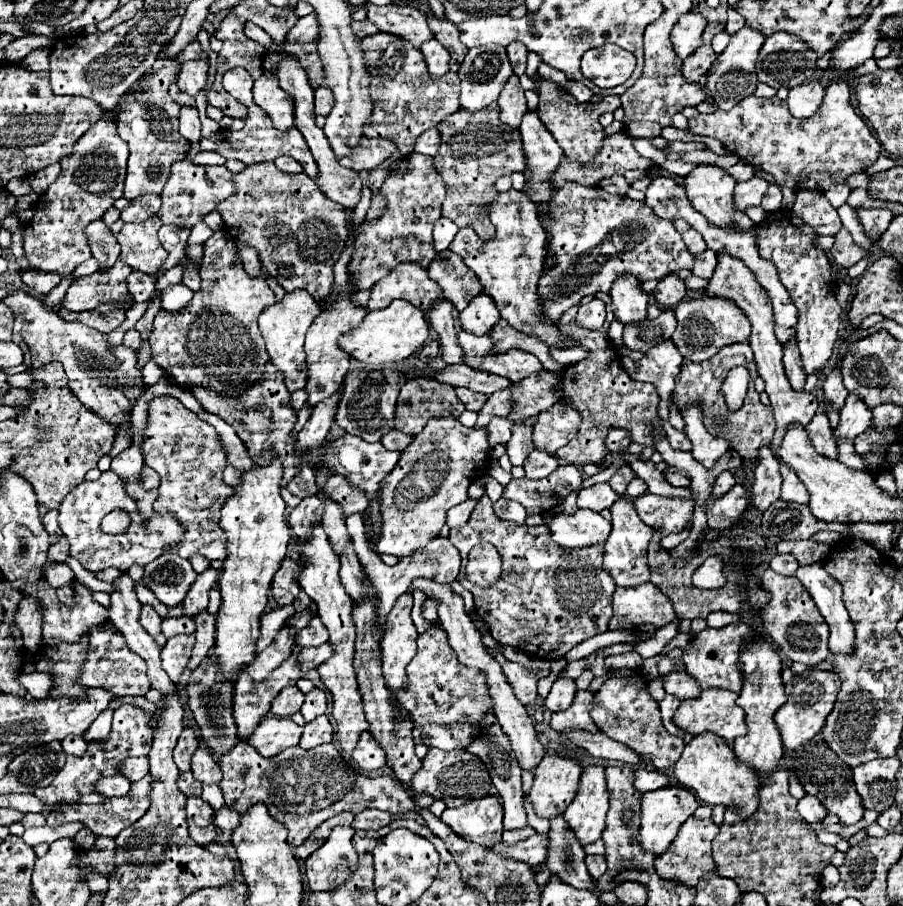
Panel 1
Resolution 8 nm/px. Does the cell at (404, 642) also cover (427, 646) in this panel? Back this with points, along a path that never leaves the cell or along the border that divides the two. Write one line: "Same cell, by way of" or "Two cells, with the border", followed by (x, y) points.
Two cells, with the border (410, 721), (410, 713), (399, 704), (397, 696), (399, 690), (402, 689), (402, 685), (406, 684), (406, 667), (416, 654), (417, 638), (419, 635)

